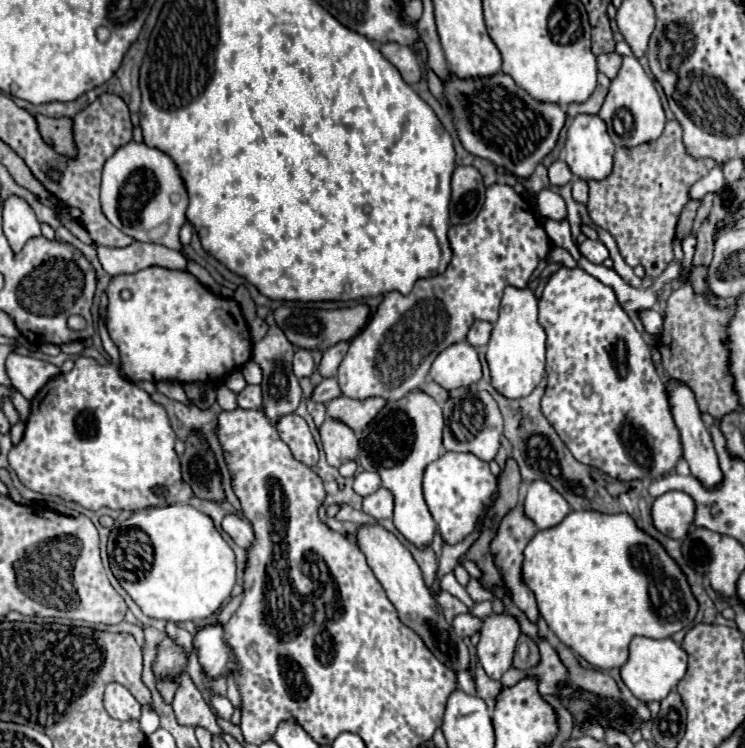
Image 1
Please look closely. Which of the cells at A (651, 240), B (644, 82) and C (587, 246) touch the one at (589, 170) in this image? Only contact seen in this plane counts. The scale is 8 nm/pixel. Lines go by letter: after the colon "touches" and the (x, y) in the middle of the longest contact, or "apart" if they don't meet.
A: touches (609, 172)
B: touches (607, 130)
C: apart

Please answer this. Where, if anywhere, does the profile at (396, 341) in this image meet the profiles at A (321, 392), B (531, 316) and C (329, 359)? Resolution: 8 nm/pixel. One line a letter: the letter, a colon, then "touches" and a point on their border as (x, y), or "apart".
A: touches (338, 384)
B: touches (502, 297)
C: touches (342, 359)

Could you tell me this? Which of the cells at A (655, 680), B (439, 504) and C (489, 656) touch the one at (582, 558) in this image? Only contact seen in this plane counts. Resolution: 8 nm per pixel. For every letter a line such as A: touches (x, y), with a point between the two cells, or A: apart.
A: touches (641, 635)
B: apart
C: apart

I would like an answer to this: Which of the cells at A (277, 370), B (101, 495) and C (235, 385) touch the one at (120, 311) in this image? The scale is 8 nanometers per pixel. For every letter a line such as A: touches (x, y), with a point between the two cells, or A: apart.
A: touches (251, 350)
B: touches (125, 376)
C: touches (232, 371)

